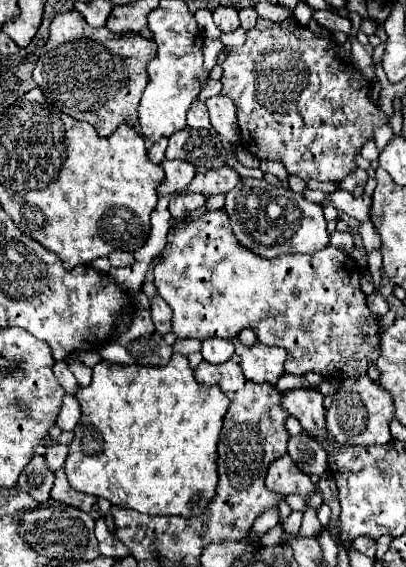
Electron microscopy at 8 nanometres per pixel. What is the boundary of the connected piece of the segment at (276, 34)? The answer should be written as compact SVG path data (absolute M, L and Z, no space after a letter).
M258 18L258 24L246 34L246 42L244 46L240 48L226 48L230 54L228 58L224 60L222 64L222 96L226 98L232 98L234 106L236 106L236 118L238 118L238 126L240 126L240 142L242 146L258 156L260 160L276 160L276 162L282 162L284 168L288 170L288 174L292 176L298 176L302 180L322 180L322 182L342 182L350 172L354 172L358 166L354 162L356 154L362 150L362 146L374 138L374 126L382 126L384 122L388 122L386 114L376 106L372 104L370 100L370 86L368 82L364 80L364 76L350 64L344 64L342 60L338 60L336 52L330 48L332 44L332 38L320 38L316 34L312 34L308 28L304 26L298 26L296 20L286 20L282 24L272 24L270 20L264 20L264 18Z

